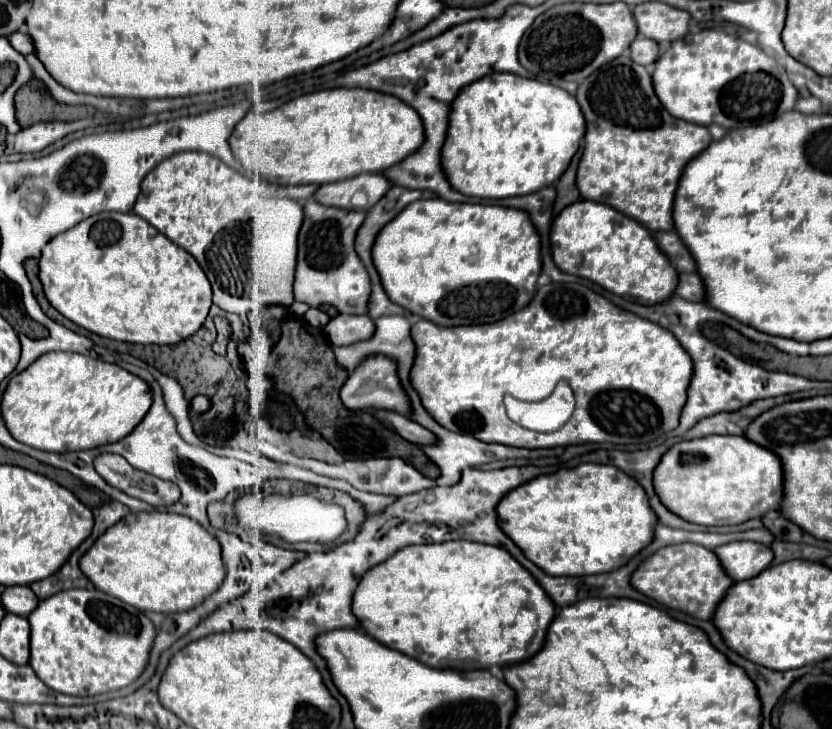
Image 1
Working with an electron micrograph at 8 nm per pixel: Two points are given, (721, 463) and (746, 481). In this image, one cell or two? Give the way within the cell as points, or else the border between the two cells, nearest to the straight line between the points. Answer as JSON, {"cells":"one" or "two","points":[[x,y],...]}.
{"cells":"one","points":[[734,471]]}

